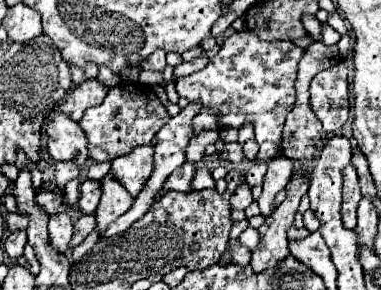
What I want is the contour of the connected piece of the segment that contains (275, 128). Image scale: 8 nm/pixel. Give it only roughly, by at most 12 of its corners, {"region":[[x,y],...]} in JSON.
{"region":[[229,36],[177,80],[201,130],[255,126],[257,160],[279,152],[303,52]]}

